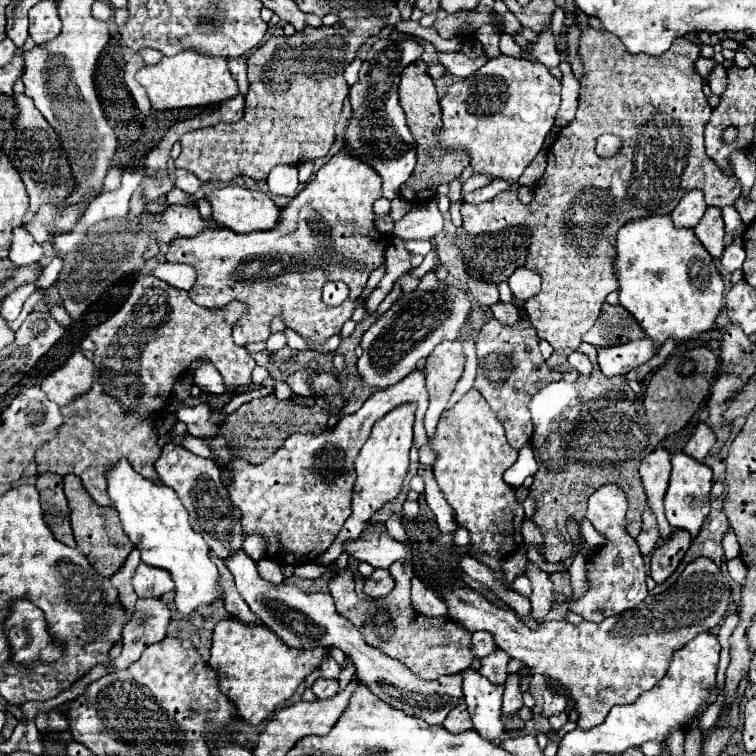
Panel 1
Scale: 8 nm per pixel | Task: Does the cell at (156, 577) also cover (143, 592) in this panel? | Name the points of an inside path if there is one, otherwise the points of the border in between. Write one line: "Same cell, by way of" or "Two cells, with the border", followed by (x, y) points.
Same cell, by way of (147, 583)

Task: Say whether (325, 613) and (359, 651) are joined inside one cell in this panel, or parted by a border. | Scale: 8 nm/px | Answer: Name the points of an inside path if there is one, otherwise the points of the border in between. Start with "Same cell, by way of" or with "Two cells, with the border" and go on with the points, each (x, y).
Same cell, by way of (359, 648)

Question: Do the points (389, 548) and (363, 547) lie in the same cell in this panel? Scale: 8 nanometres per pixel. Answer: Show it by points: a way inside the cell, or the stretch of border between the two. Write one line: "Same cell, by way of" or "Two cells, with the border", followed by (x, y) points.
Same cell, by way of (388, 548)

